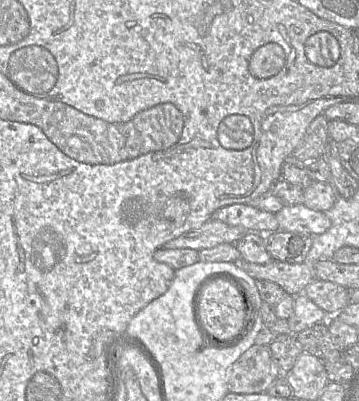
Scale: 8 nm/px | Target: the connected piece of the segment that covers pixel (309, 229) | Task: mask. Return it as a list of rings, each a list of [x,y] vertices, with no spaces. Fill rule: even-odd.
[[[304,204],[284,205],[276,218],[279,230],[309,234],[322,234],[331,226],[331,221],[323,211],[316,211]]]

